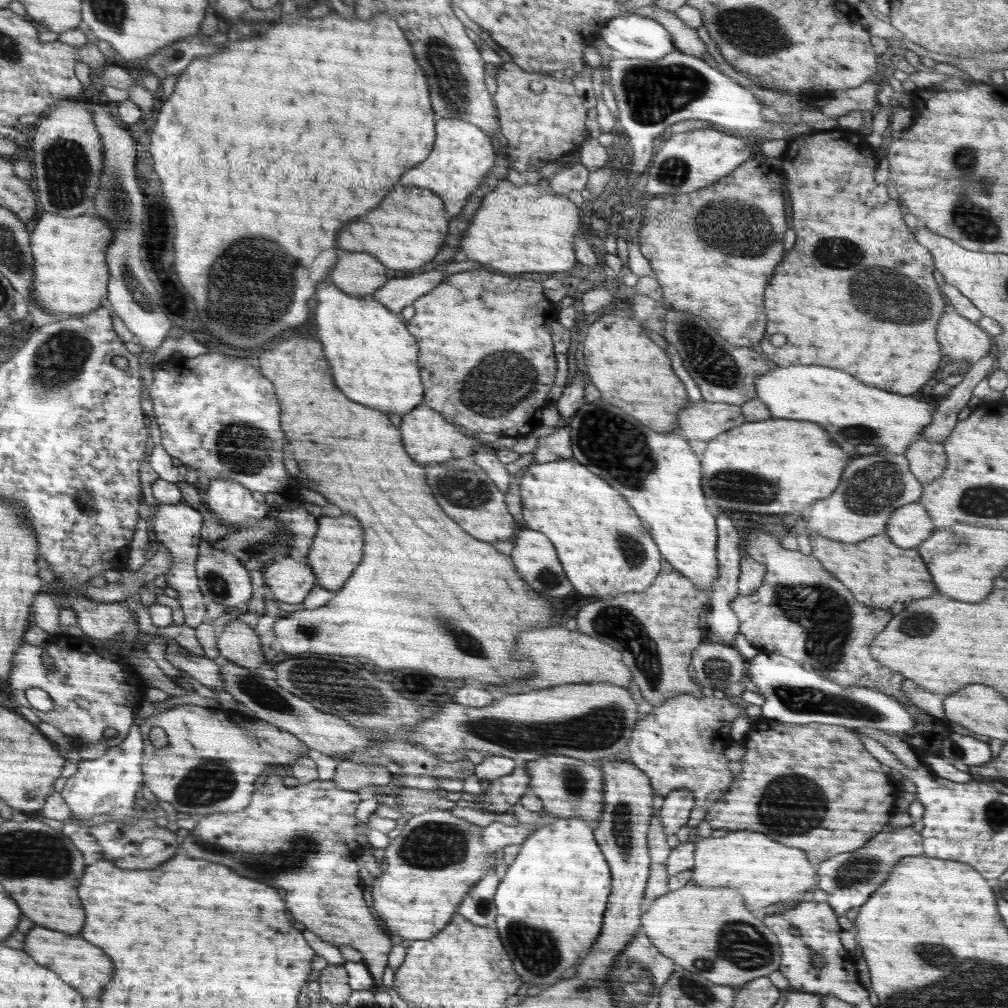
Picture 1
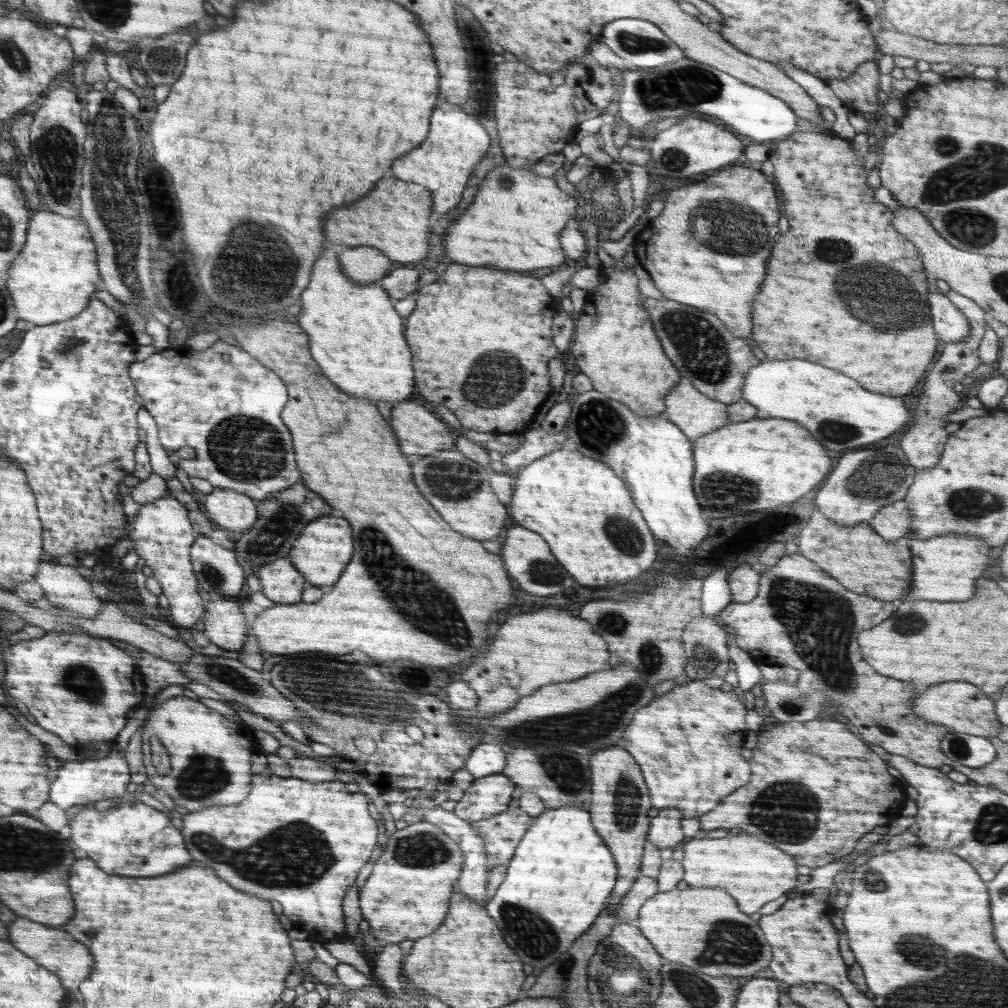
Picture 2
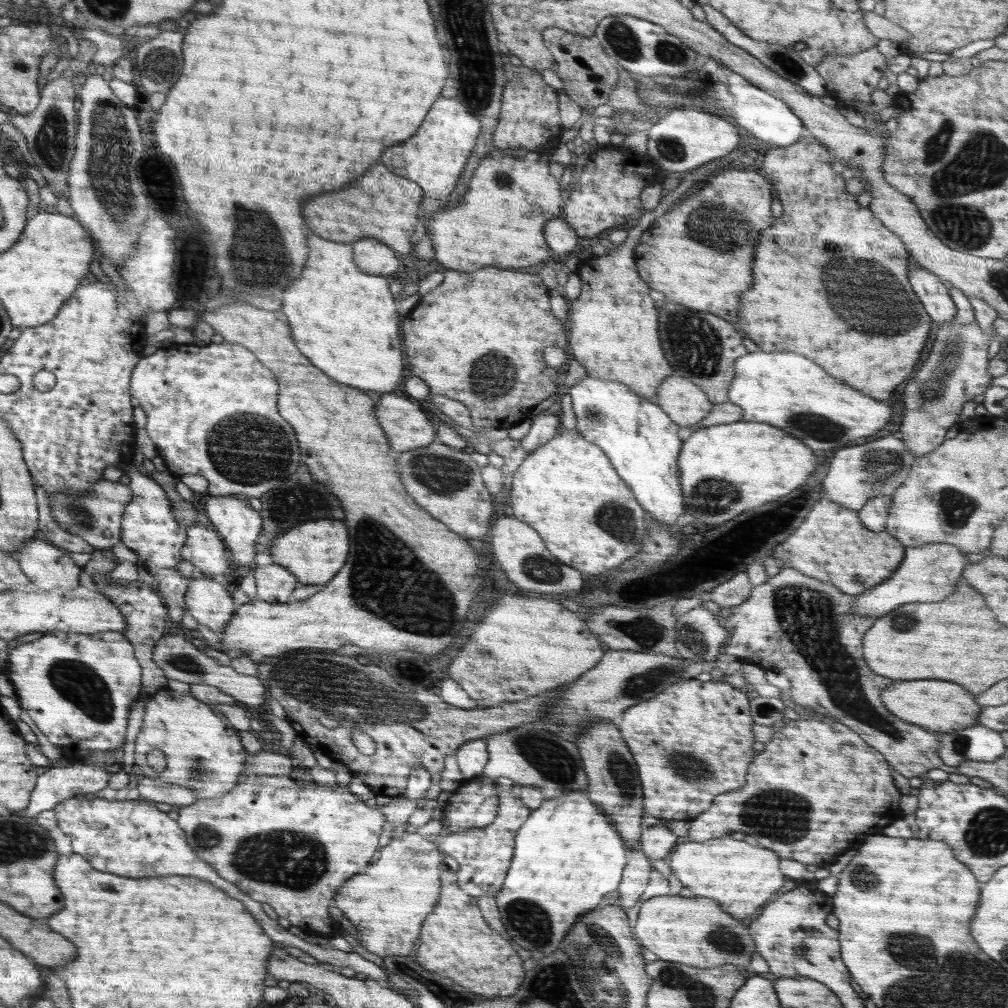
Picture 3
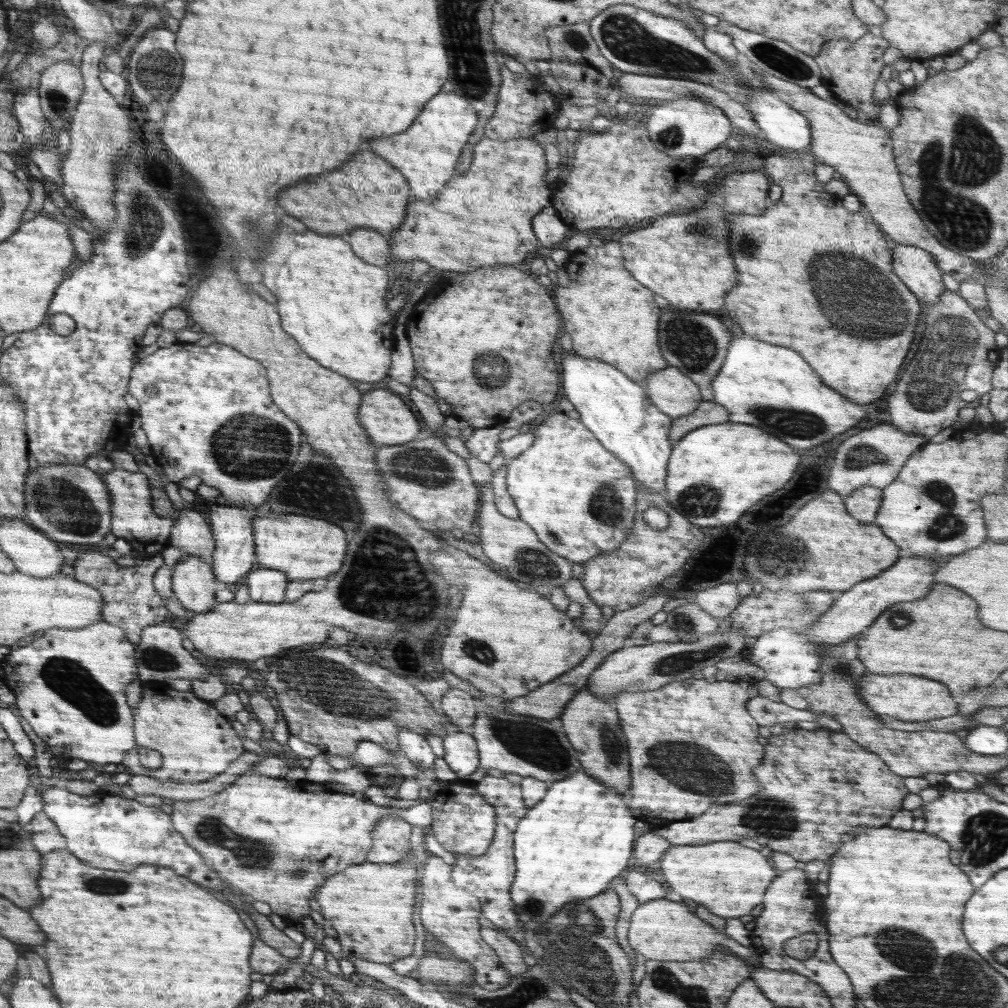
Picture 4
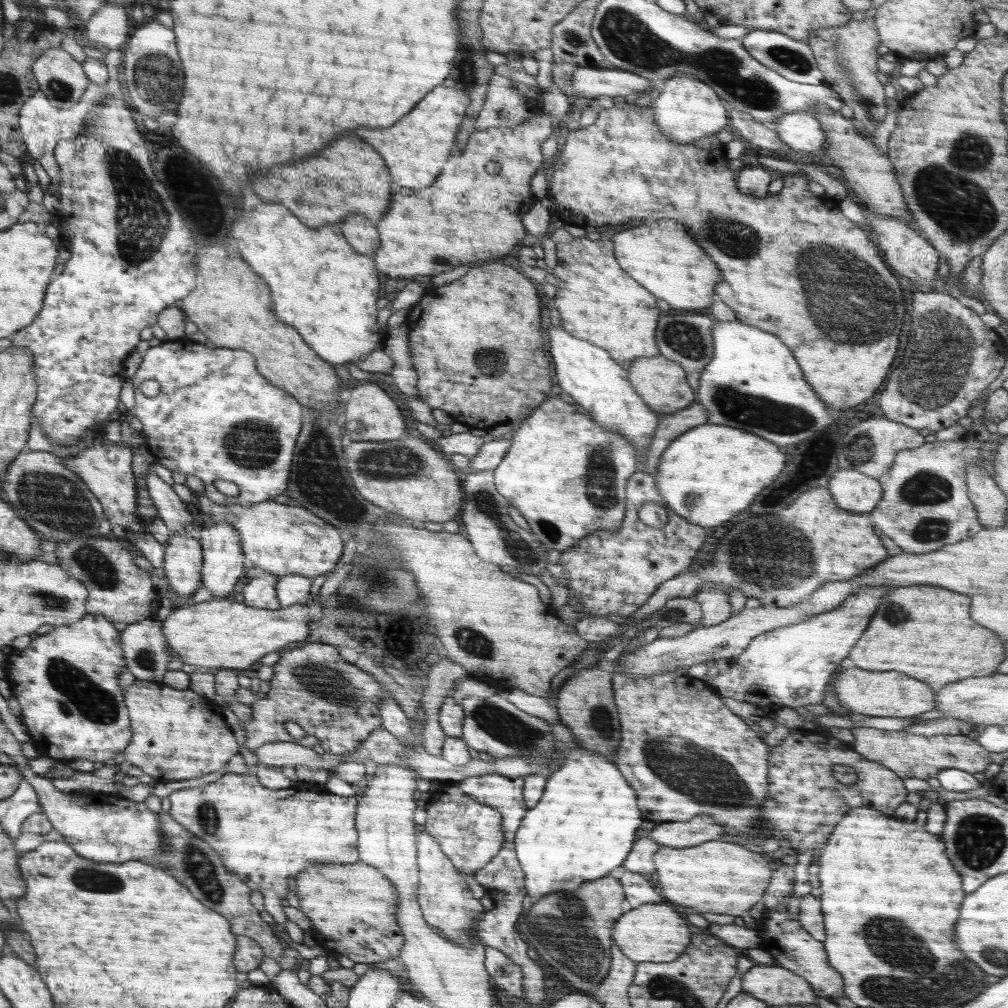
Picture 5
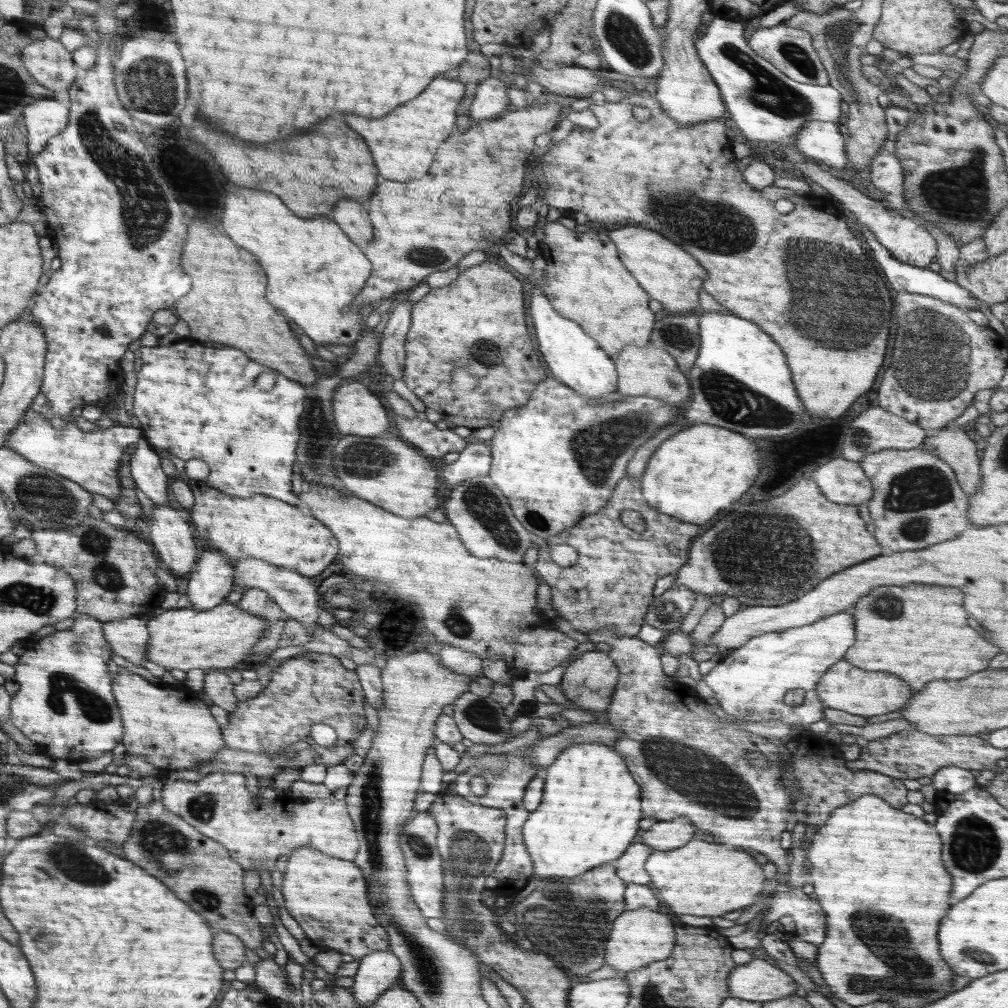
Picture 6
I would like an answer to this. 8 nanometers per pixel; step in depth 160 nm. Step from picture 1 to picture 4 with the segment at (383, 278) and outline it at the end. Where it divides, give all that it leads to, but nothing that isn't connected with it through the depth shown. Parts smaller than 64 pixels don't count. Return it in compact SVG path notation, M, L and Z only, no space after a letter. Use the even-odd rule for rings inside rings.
M354 230L348 234L348 240L352 240L352 248L360 252L363 260L368 264L384 267L391 264L388 242L374 230Z

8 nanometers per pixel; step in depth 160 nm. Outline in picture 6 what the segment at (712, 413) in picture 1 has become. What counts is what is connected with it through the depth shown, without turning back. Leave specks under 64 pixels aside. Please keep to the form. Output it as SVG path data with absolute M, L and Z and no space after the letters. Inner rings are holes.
M650 342L644 348L629 344L624 347L622 352L614 355L612 359L618 376L617 390L621 395L630 397L646 395L659 398L669 402L669 404L678 404L687 400L690 396L689 380L680 372L672 356L665 350L656 348Z

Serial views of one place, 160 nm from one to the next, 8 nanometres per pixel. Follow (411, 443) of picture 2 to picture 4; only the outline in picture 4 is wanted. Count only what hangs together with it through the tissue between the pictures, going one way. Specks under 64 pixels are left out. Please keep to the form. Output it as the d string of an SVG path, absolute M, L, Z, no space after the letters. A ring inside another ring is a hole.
M375 386L364 393L359 414L359 421L377 449L410 443L420 430L410 408L385 386Z

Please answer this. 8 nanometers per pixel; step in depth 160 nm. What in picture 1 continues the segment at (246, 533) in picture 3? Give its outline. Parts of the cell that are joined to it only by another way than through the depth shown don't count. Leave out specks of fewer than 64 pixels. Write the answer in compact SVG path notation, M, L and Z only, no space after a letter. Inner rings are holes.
M216 477L210 481L209 487L206 488L206 496L209 496L209 499L206 501L206 506L214 514L220 516L225 523L246 525L253 520L264 518L270 512L268 505L262 505L252 497L251 489L247 489L243 484L235 480L228 480L224 477Z

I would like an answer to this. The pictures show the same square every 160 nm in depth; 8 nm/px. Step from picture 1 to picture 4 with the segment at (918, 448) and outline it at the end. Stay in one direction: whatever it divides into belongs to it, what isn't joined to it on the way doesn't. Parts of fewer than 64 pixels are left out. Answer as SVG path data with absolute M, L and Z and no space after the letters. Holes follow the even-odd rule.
M944 290L940 299L927 308L924 324L920 324L920 332L916 332L916 344L912 344L908 360L904 360L904 372L896 382L888 406L892 425L906 433L923 436L926 442L929 442L932 436L955 423L962 408L976 408L979 406L980 397L993 389L991 378L997 368L1001 350L996 346L995 332L984 325L984 315L972 309L958 293ZM964 390L977 392L979 398L972 402L962 400L960 392Z

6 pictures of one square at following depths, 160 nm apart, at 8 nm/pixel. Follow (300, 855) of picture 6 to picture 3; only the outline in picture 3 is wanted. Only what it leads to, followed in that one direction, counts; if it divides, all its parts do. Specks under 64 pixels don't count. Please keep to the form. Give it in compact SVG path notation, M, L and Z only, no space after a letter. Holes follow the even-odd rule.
M405 832L402 836L393 836L390 844L381 848L379 855L376 862L370 864L370 868L368 868L366 874L356 874L356 876L352 876L352 880L348 880L348 884L346 884L344 888L340 888L340 896L336 896L336 906L338 906L338 908L344 912L348 920L356 926L358 934L360 934L362 939L362 946L364 946L368 952L377 954L380 958L386 960L387 956L406 956L413 954L412 947L414 941L422 934L423 923L426 922L431 912L435 910L436 904L439 902L440 891L442 890L442 874L444 871L448 871L449 868L442 861L446 855L438 850L438 846L432 838L423 837L419 833Z

